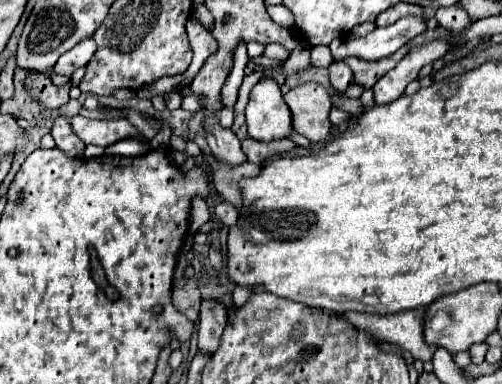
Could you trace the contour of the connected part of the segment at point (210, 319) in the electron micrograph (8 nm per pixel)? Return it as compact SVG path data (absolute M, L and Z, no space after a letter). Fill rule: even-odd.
M202 301L200 307L200 329L198 329L198 351L210 355L216 351L220 335L226 327L226 309L218 301Z

